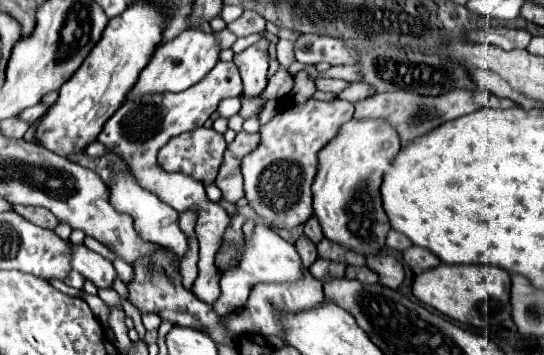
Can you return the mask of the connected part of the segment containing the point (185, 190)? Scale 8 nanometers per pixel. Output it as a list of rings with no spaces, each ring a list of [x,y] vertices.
[[[218,62],[206,78],[202,78],[196,86],[190,86],[186,92],[166,92],[166,96],[148,96],[148,100],[134,100],[134,104],[122,104],[114,116],[104,124],[102,132],[98,134],[98,142],[102,142],[108,150],[114,150],[120,154],[134,172],[138,172],[138,180],[150,188],[150,192],[158,192],[158,198],[166,204],[170,204],[178,212],[194,210],[196,212],[196,238],[200,244],[200,260],[198,260],[198,278],[192,286],[192,292],[198,300],[206,304],[214,304],[220,298],[220,270],[214,266],[214,256],[222,244],[222,236],[230,224],[228,212],[210,202],[206,198],[204,186],[194,180],[186,178],[186,174],[170,174],[164,172],[158,162],[156,154],[172,136],[178,136],[182,132],[194,130],[202,126],[210,114],[218,108],[218,102],[222,98],[240,96],[242,94],[242,78],[234,62]]]

